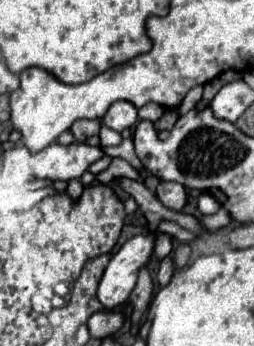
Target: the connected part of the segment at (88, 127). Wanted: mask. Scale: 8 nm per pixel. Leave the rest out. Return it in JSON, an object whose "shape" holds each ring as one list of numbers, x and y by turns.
{"shape":[[76,120,70,130,72,130,76,142,84,142,88,136,96,136,98,134,100,120]]}

